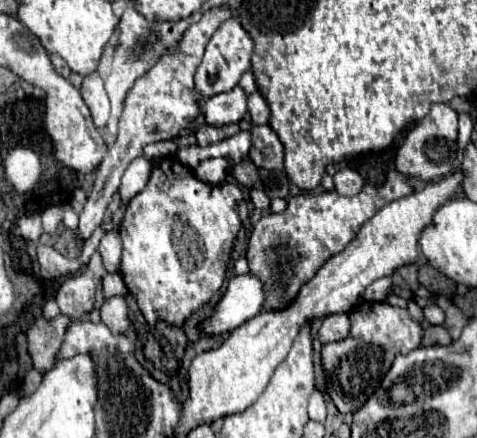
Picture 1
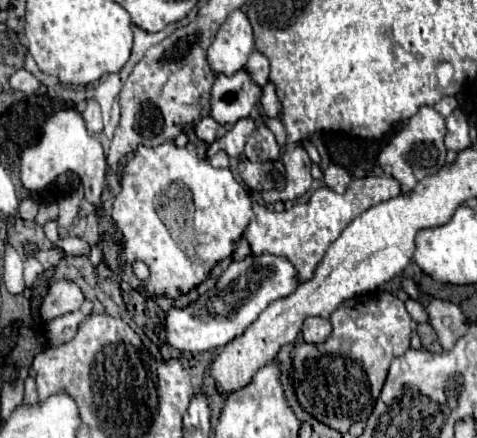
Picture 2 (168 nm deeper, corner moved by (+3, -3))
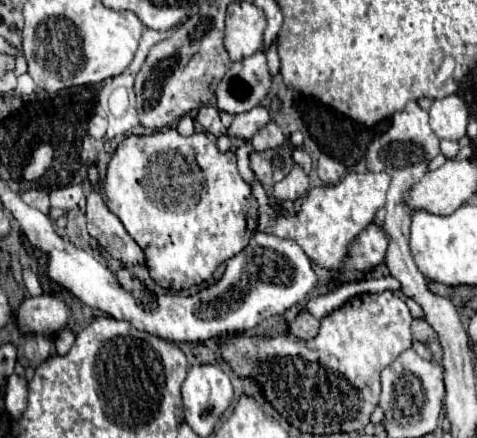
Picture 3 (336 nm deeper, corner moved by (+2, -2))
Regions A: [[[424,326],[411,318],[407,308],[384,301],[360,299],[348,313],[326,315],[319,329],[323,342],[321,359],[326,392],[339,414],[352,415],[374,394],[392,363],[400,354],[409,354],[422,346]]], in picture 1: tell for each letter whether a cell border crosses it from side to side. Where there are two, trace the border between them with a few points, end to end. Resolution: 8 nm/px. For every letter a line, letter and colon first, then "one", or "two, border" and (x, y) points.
A: two, border (348, 313), (350, 327), (347, 335), (340, 340), (323, 344)

